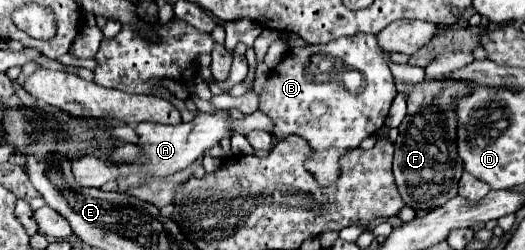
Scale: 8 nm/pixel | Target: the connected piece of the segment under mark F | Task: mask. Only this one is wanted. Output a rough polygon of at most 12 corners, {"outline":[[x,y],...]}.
{"outline":[[469,82],[405,84],[395,140],[401,198],[429,212],[463,174],[453,102]]}

